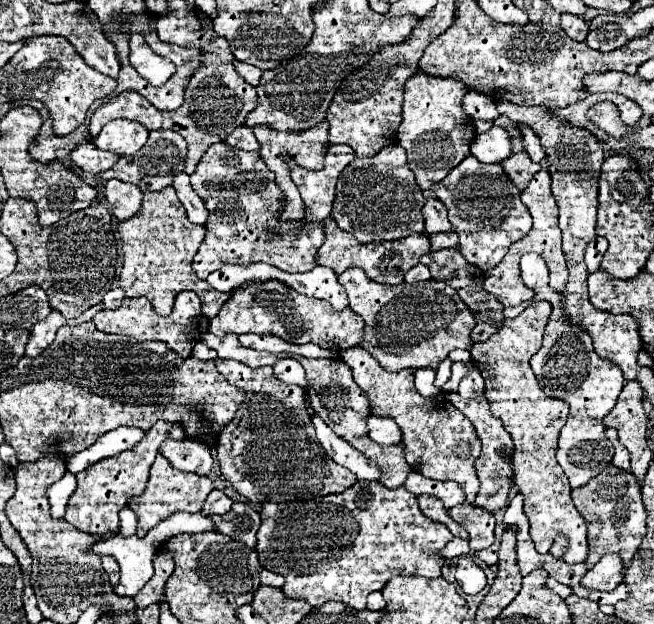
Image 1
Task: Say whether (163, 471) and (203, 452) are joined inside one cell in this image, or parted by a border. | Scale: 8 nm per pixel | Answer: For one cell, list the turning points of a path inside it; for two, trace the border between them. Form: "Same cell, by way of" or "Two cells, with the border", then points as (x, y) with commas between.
Two cells, with the border (158, 453), (167, 458), (171, 466), (177, 470), (208, 476)

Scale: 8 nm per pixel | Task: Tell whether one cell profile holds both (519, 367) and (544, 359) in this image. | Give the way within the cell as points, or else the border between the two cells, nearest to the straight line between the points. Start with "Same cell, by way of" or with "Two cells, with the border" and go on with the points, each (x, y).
Two cells, with the border (551, 305), (552, 312), (543, 334), (541, 349), (531, 358), (530, 363), (543, 392), (549, 398), (566, 402), (570, 408)

